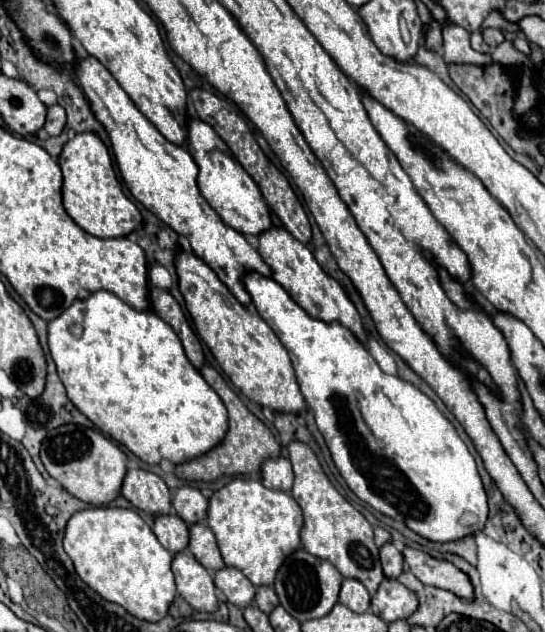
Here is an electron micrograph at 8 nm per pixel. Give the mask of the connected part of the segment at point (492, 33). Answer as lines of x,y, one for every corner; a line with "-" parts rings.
486,28
486,30
482,32
482,36
484,36
484,42
486,42
490,48
496,48
500,42
504,42
504,34
502,34
502,30
498,30
498,28

